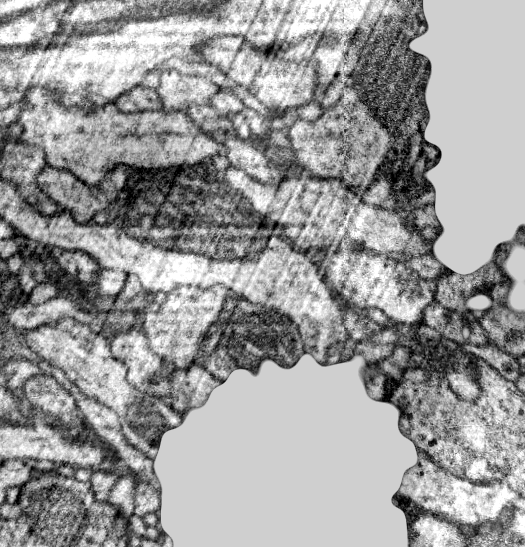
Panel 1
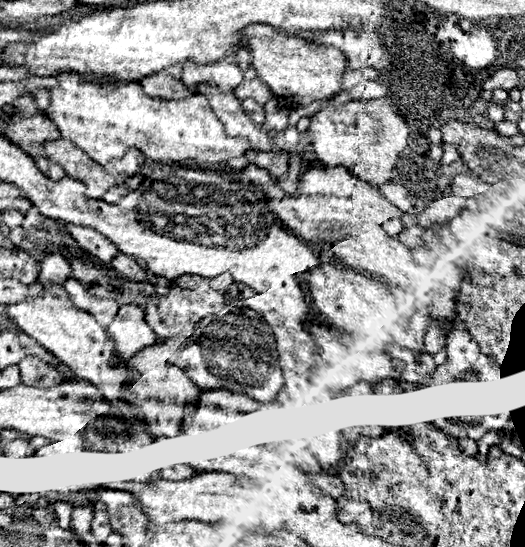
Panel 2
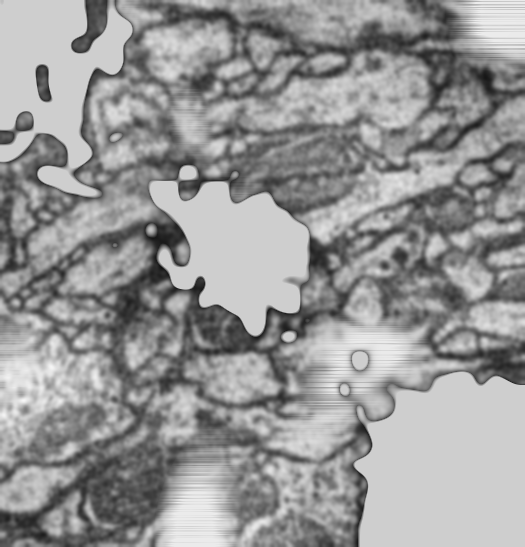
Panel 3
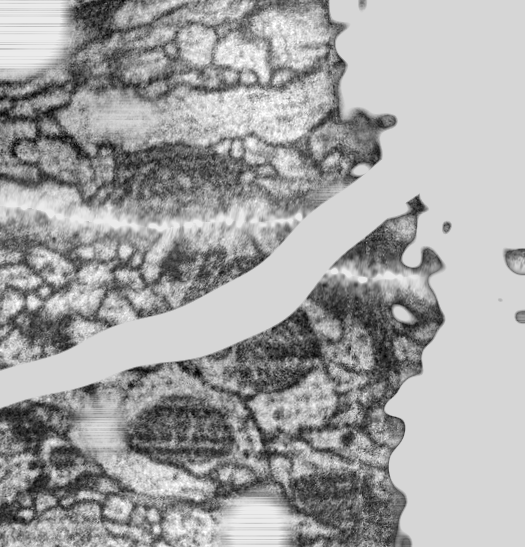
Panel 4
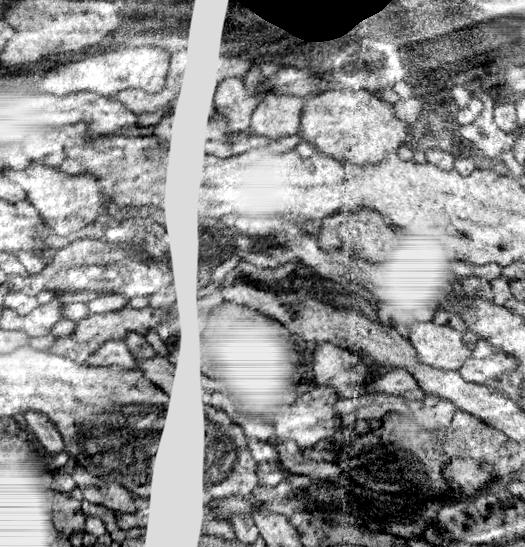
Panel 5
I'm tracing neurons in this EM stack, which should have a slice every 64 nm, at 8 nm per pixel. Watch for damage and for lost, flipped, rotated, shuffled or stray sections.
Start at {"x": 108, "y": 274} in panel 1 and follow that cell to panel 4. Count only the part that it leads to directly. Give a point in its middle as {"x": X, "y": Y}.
{"x": 126, "y": 277}

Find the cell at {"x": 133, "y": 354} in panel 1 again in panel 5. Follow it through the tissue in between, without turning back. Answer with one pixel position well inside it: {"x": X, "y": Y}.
{"x": 113, "y": 354}

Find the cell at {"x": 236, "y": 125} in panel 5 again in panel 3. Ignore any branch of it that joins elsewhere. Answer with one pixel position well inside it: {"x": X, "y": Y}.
{"x": 260, "y": 43}

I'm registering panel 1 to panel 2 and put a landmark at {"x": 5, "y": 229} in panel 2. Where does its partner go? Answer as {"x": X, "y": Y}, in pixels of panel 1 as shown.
{"x": 0, "y": 262}

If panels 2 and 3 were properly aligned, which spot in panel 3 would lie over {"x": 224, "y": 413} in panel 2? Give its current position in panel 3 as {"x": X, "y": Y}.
{"x": 246, "y": 372}

